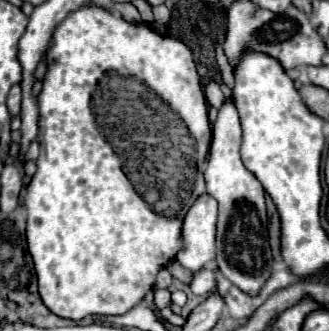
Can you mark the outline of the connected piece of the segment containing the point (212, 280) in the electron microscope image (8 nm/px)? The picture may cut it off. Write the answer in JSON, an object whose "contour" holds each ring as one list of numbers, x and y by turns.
{"contour":[[204,267,196,275,192,275,190,289,194,295,210,295,216,289,216,273,210,267]]}

